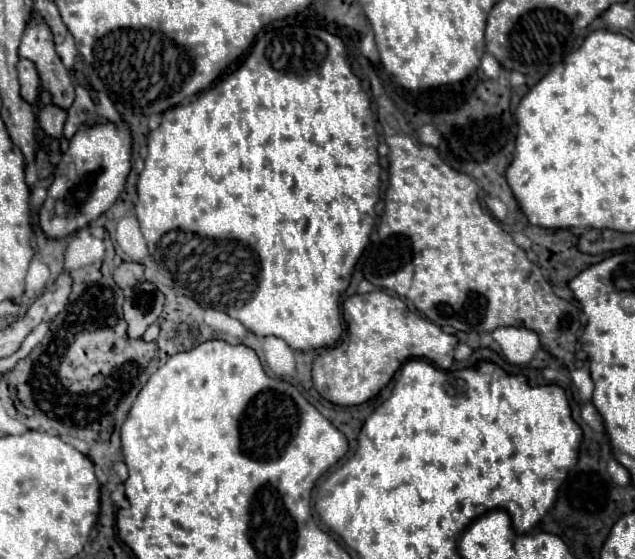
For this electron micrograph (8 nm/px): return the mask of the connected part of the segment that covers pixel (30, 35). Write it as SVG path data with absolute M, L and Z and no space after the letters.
M38 16L28 22L18 54L20 58L32 60L36 64L42 88L50 92L52 104L62 110L68 110L74 102L74 84L70 72L54 50L50 28Z

